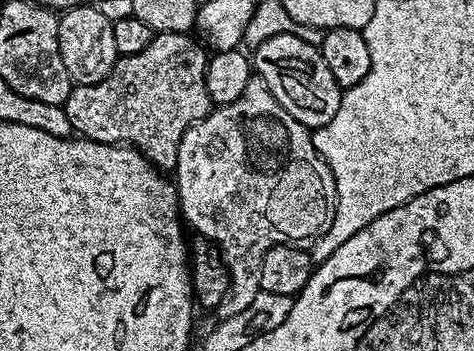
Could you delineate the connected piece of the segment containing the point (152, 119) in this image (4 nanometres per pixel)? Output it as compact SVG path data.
M156 32L145 50L137 54L120 56L113 70L96 84L75 84L63 109L71 123L72 133L85 140L96 140L102 144L125 144L138 148L143 157L160 170L174 169L177 150L185 130L212 110L209 90L205 90L205 70L209 52L194 35L185 32Z

